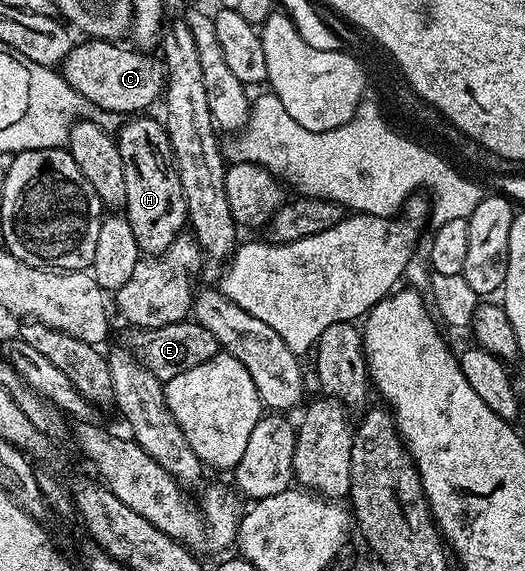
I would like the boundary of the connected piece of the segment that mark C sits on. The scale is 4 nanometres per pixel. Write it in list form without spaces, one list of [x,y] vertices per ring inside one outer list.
[[[80,40],[72,51],[64,57],[62,73],[64,79],[90,104],[109,110],[117,116],[130,116],[147,110],[148,106],[159,101],[166,84],[163,63],[135,49],[120,47],[112,40]]]

